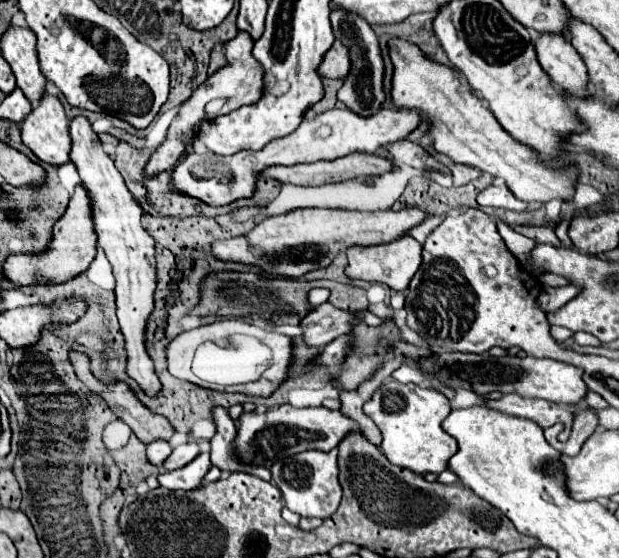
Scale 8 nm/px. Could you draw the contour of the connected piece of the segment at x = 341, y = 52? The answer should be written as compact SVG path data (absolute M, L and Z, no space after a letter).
M340 40L334 42L334 46L328 50L320 64L320 74L326 78L344 78L348 74L350 60L348 60L348 48Z

